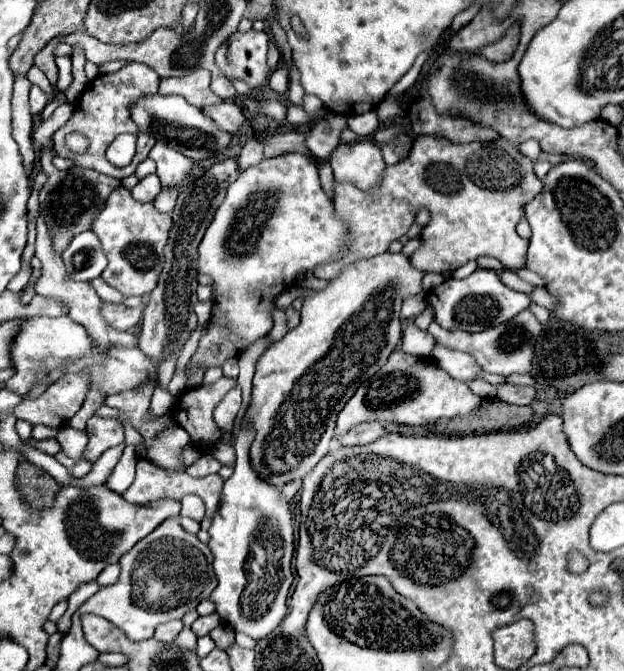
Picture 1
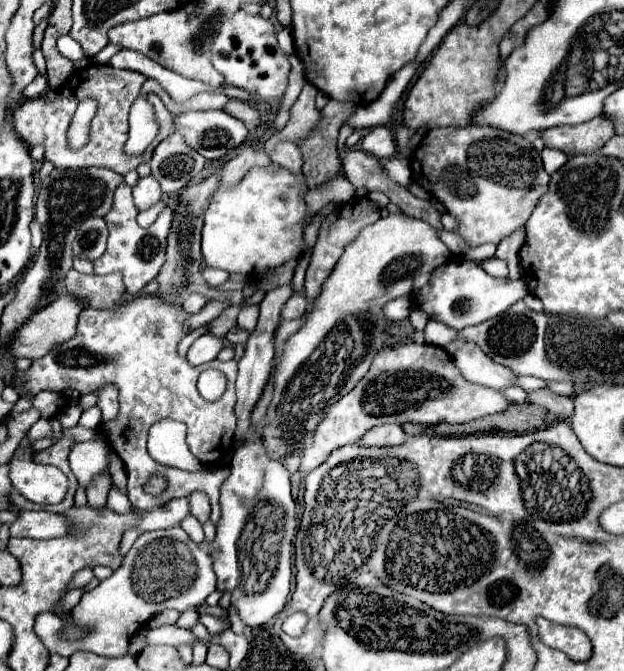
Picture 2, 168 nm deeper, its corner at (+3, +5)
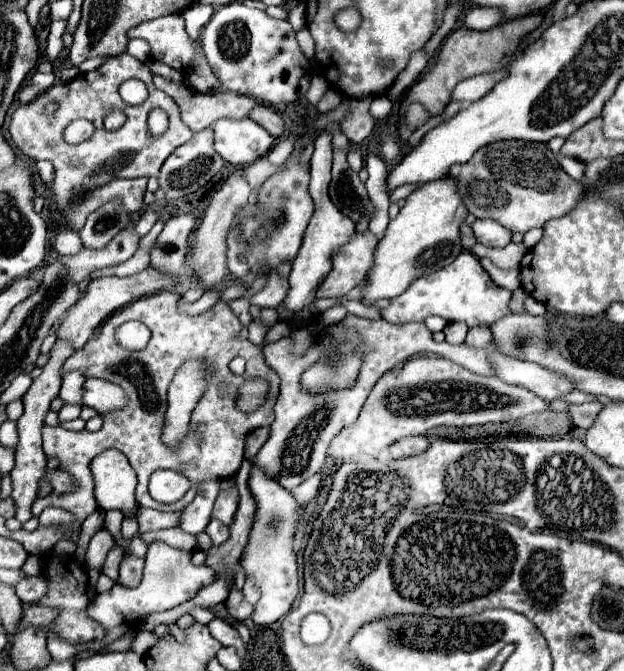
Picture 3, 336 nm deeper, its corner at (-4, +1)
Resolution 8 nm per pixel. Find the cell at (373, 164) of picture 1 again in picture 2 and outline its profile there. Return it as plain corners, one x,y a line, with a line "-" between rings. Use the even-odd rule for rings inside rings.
390,158
390,160
382,160
382,166
386,170
386,174
398,182
400,186
408,186
412,182
412,172
410,172
410,160
408,158

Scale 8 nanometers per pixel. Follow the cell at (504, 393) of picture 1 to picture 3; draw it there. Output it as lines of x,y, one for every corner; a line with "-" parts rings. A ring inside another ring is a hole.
591,402
591,404
579,404
579,406
569,406
567,414
573,422
573,426
577,428
589,428
597,416
597,412
601,410
599,402

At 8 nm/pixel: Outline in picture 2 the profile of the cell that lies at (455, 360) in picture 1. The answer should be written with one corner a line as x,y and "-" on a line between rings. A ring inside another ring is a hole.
474,342
462,346
452,358
466,380
482,386
490,386
494,390
514,386
518,378
514,372
510,372
510,368
502,364
494,364
494,360
490,360
490,356
486,356

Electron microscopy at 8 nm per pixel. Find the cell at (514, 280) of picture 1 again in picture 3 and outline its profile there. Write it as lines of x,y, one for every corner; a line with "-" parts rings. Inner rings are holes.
481,258
479,262
481,262
481,266
489,272
489,276
493,278
493,282
497,282
499,286
505,286
505,288
509,288
509,290
521,288
521,276
519,276
521,272
519,272
519,268
501,270
501,268
497,268
489,258

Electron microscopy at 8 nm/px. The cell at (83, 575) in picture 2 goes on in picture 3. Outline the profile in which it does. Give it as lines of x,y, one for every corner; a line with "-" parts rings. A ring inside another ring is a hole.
103,528
101,532
97,532
93,538
91,538
91,542
89,542
89,546
87,546
87,554
85,554
85,564
89,566
89,568
93,568
93,570
101,570
103,568
103,562
105,562
105,558
107,558
107,554
109,554
109,550
115,546
115,542
113,542
113,538
111,538
111,534

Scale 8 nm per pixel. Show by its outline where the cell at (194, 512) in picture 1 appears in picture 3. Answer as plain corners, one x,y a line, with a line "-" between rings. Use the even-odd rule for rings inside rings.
211,518
211,522
207,524
205,532
211,536
213,546
221,546
221,544
229,538
229,528
223,526
223,524
221,524
219,520
215,520
215,518

